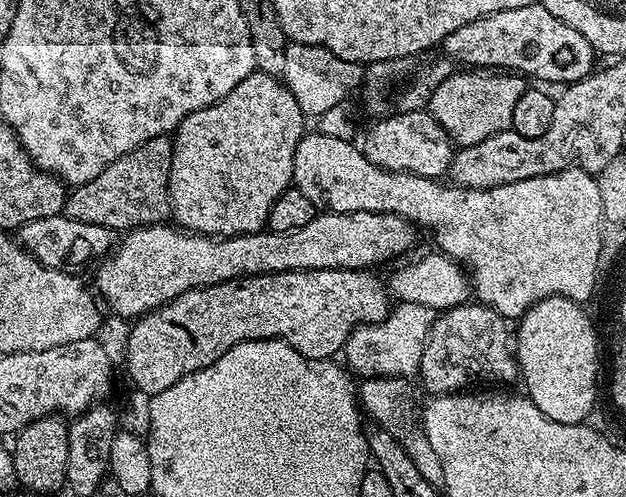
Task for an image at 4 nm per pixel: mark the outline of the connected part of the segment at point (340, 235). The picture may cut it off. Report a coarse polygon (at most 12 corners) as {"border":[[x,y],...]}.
{"border":[[317,212],[293,233],[131,230],[95,292],[139,319],[191,289],[400,257],[396,213]]}

